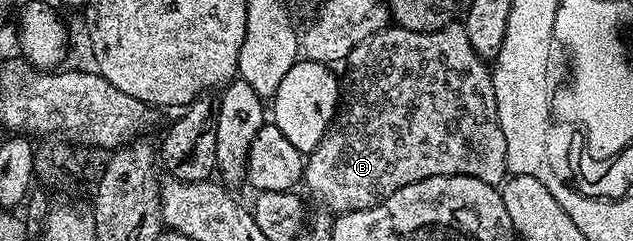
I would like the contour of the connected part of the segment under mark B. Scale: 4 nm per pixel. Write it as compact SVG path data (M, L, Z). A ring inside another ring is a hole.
M454 21L438 31L412 31L396 25L390 25L384 31L367 37L355 49L351 49L345 67L345 79L341 83L341 97L337 104L337 114L334 115L329 132L319 141L313 151L308 152L305 160L305 174L303 187L306 187L315 198L321 202L320 206L330 213L346 215L352 211L371 209L379 205L391 193L403 189L403 185L411 185L415 181L423 181L427 177L440 175L466 175L475 177L484 183L500 184L507 175L507 141L503 137L503 129L499 125L497 116L497 102L493 88L493 72L490 64L471 49L471 41L467 41L467 33L460 22Z

